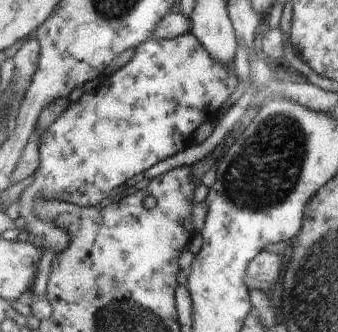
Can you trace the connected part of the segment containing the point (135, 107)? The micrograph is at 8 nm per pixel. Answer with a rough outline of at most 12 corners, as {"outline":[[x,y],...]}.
{"outline":[[190,32],[139,44],[40,142],[37,198],[95,207],[189,146],[237,86]]}

